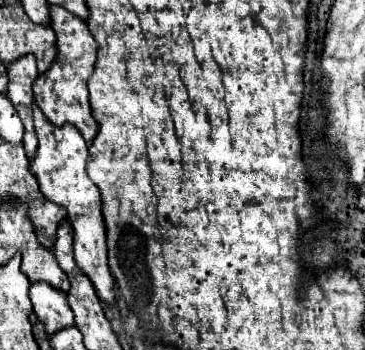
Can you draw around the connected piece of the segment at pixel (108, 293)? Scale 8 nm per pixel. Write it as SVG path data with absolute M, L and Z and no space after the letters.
M33 101L33 119L35 119L35 133L39 139L39 147L35 157L31 159L31 173L39 181L41 193L67 209L67 217L73 225L73 255L77 267L91 279L91 283L97 289L97 295L113 303L115 301L115 281L113 275L107 267L107 243L105 243L105 221L101 213L101 195L97 185L89 179L87 175L87 143L83 135L73 127L73 125L63 125L63 127L53 127L49 119L41 113L39 105Z

